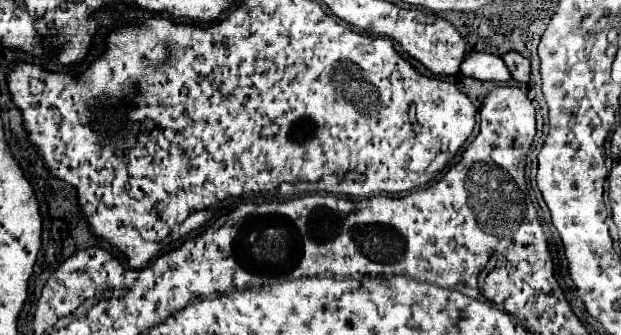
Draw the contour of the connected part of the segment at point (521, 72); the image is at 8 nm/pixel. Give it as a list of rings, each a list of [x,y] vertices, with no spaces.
[[[507,52],[503,56],[503,62],[507,64],[511,76],[521,82],[521,84],[527,84],[531,80],[531,66],[529,66],[529,60],[517,52]]]

